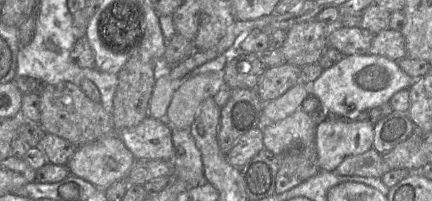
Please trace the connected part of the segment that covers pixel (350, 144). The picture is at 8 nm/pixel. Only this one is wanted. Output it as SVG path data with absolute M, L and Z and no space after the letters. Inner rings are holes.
M327 119L316 126L315 144L321 171L335 171L348 156L373 148L374 124L368 121Z

